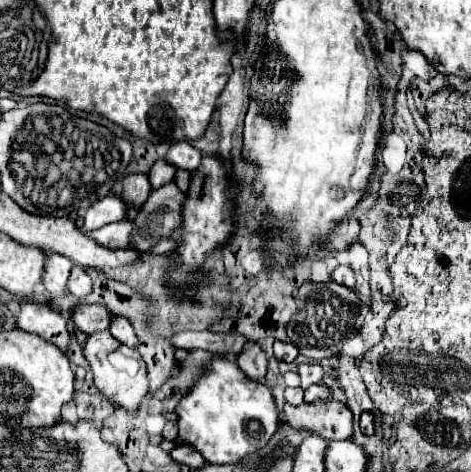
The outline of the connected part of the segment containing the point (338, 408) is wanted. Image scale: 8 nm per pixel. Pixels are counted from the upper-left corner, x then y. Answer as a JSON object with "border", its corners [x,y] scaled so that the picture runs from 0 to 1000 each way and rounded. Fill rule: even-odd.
{"border":[[[667,847],[658,856],[603,856],[607,898],[624,911],[667,915],[688,932],[739,932],[747,924],[747,873],[718,847]]]}

